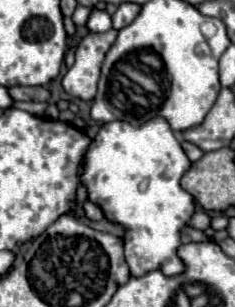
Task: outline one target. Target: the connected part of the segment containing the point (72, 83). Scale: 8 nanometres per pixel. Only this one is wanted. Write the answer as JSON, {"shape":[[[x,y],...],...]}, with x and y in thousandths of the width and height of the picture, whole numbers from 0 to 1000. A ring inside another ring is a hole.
{"shape":[[[464,94],[430,114],[379,107],[345,127],[345,140],[328,147],[319,205],[260,264],[268,290],[302,316],[328,316],[353,329],[387,329],[404,316],[430,212],[447,199],[455,166],[489,140],[489,121],[498,121],[498,101]]]}

